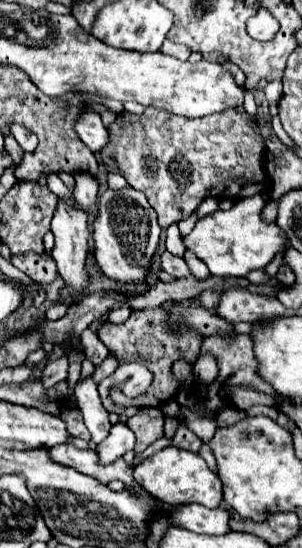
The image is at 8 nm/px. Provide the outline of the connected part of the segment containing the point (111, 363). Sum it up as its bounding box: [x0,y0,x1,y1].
[93,354,117,384]

